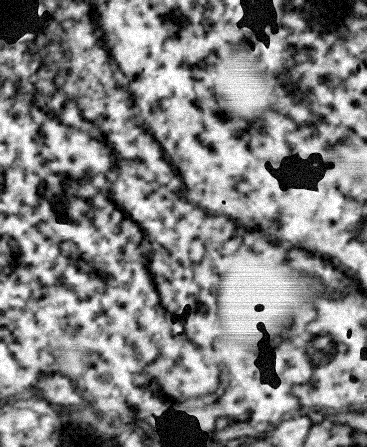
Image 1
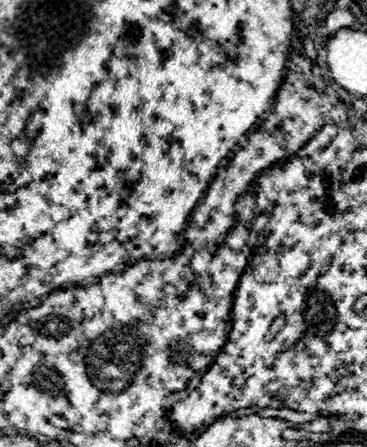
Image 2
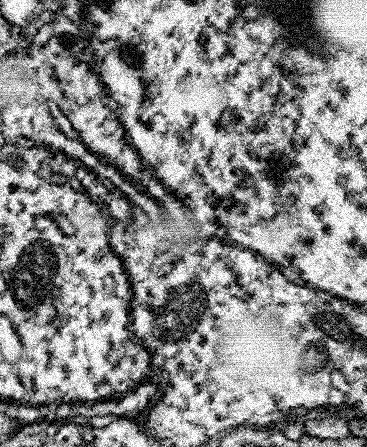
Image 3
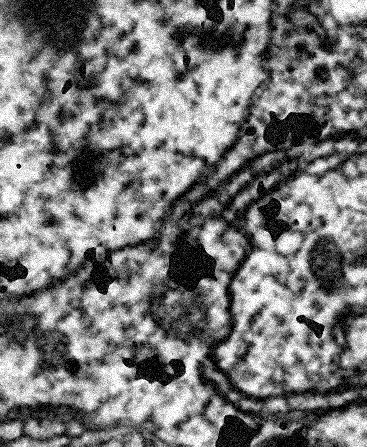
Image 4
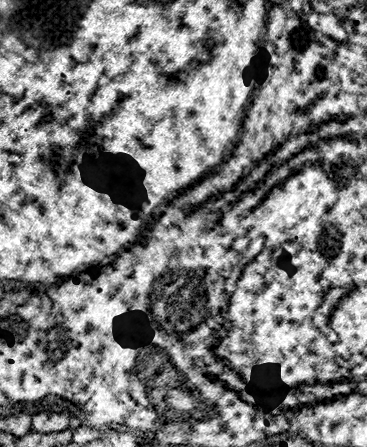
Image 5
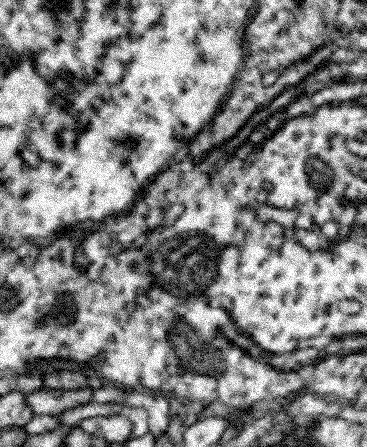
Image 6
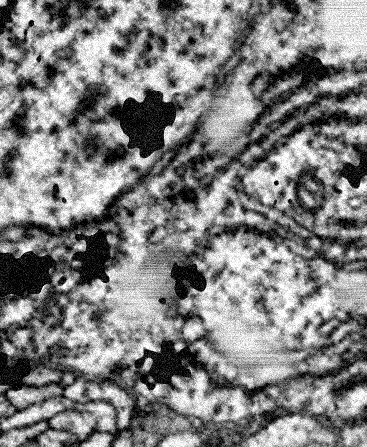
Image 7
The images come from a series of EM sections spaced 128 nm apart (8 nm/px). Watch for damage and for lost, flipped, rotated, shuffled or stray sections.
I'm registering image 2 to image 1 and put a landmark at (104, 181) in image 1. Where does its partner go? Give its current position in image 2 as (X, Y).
(275, 215)

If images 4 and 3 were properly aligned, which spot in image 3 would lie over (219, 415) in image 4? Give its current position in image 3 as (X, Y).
(142, 415)

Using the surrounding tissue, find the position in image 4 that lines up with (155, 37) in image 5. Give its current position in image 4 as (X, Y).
(158, 34)

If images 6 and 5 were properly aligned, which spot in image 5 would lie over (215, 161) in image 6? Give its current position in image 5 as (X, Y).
(208, 210)

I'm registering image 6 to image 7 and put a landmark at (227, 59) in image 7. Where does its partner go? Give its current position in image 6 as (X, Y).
(227, 48)

